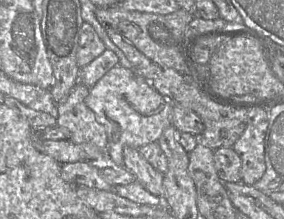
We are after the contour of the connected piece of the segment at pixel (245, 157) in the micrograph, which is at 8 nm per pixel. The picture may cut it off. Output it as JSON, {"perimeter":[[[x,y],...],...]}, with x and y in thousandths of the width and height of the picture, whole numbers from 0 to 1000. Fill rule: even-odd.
{"perimeter":[[[877,498],[877,557],[817,676],[849,721],[849,831],[894,845],[930,795],[944,502]]]}

